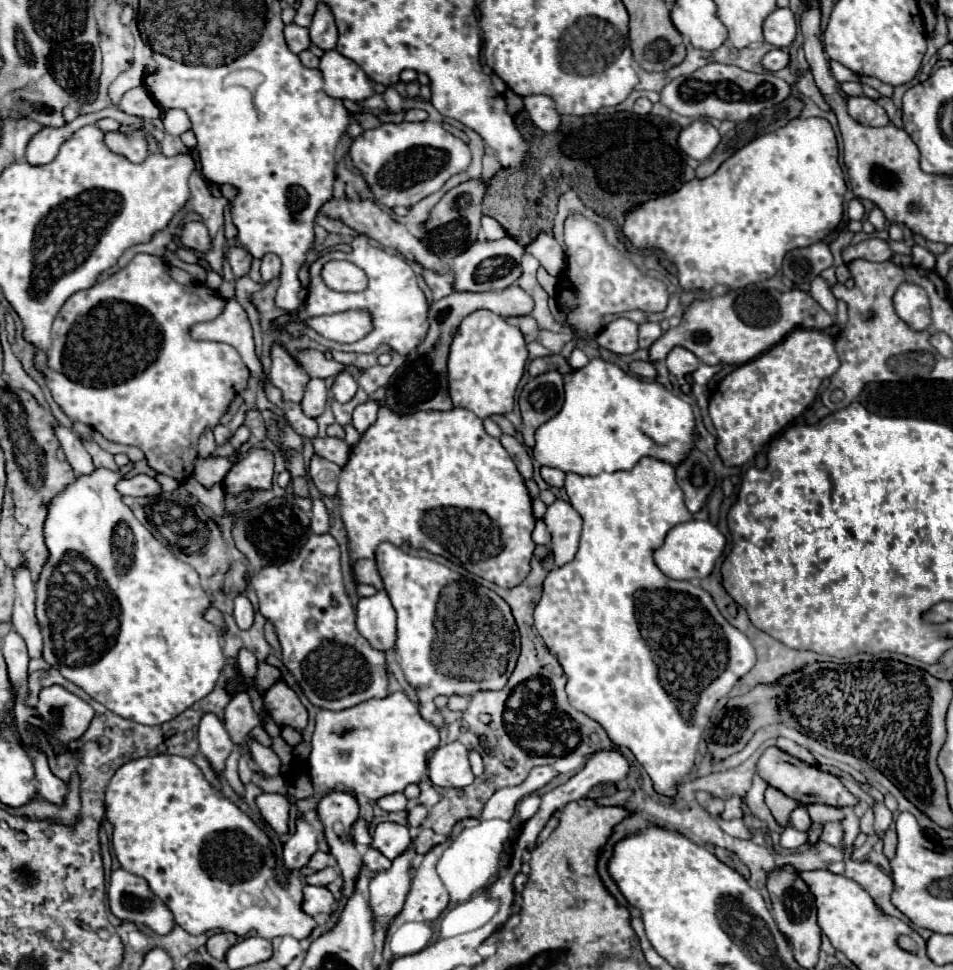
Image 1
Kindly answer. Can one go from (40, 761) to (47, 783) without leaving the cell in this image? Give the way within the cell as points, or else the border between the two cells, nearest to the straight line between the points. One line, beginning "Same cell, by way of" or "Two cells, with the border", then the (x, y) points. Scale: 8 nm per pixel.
Same cell, by way of (42, 772)

